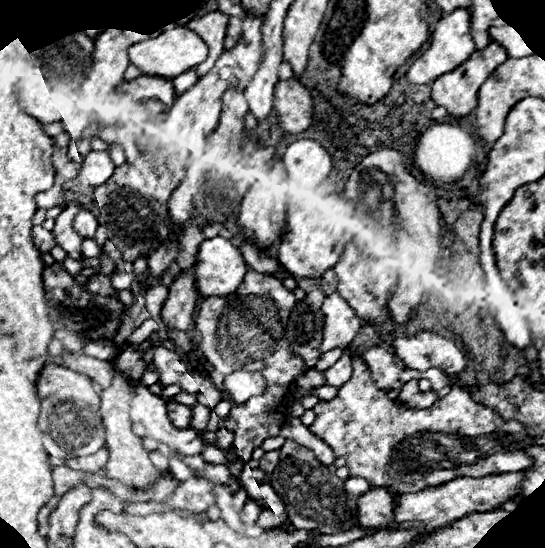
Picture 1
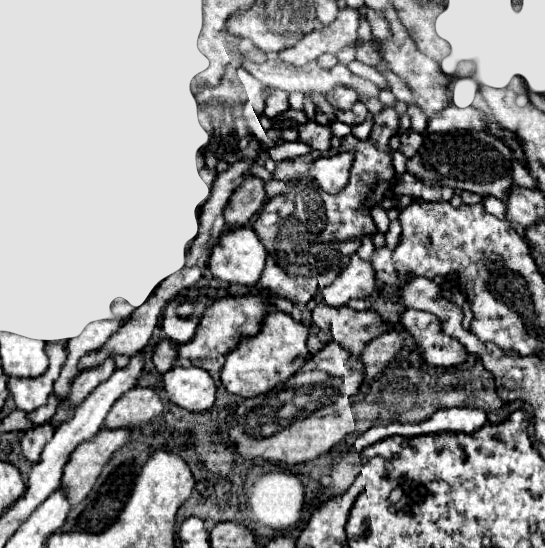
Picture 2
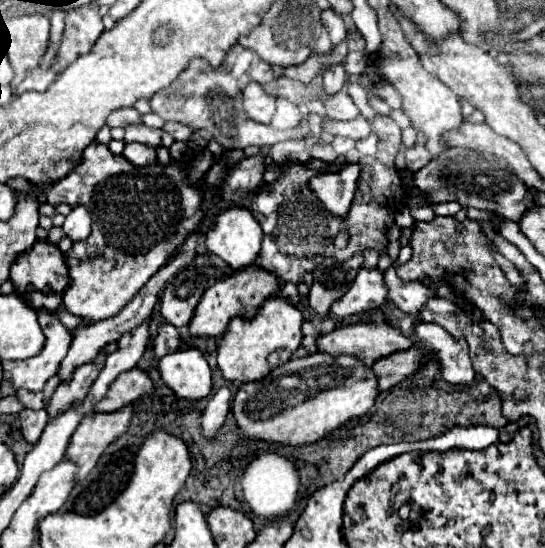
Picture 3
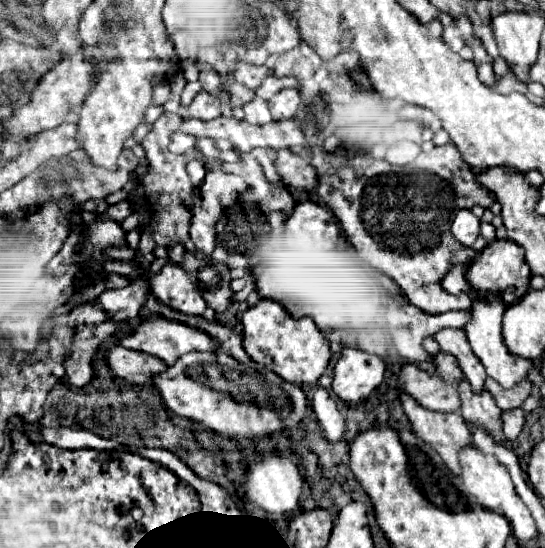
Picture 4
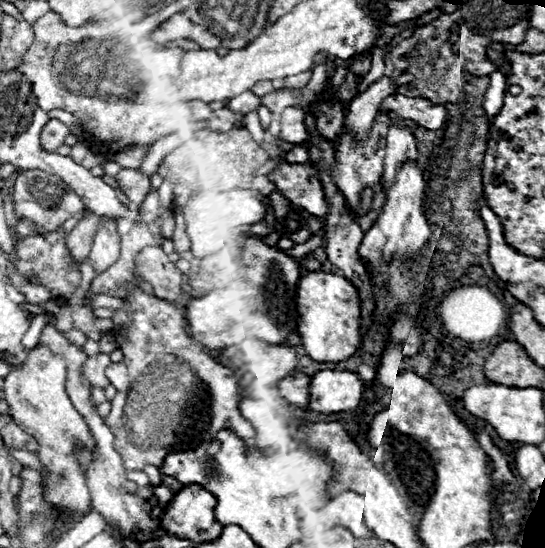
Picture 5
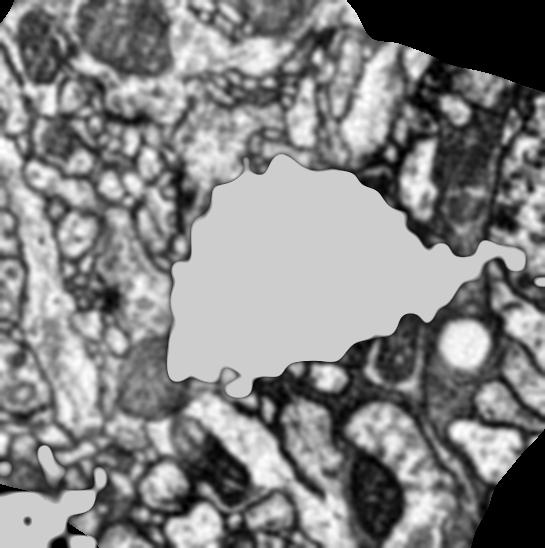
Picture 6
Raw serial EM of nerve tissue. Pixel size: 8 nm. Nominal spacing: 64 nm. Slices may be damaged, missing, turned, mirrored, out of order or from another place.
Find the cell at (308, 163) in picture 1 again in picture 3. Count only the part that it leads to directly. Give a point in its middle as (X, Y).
(186, 372)

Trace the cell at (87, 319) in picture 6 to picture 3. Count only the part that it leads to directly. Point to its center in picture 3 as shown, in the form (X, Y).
(139, 133)

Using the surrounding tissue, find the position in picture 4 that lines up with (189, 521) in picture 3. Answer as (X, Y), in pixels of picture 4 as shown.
(355, 521)

